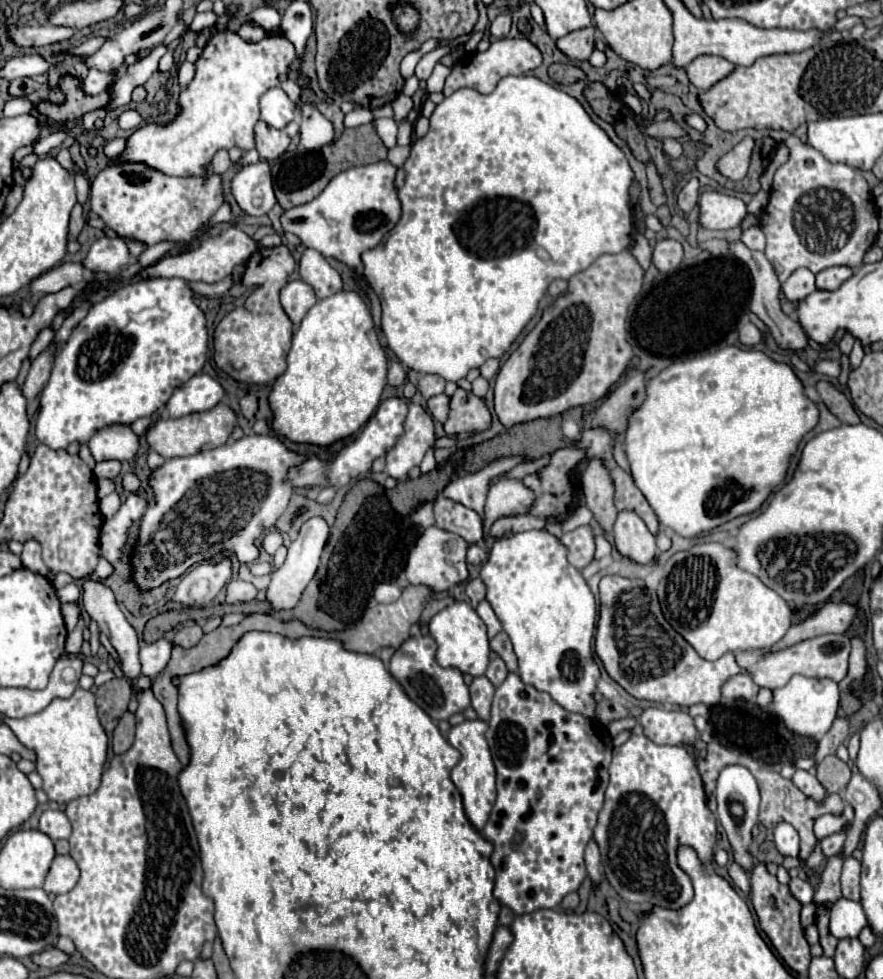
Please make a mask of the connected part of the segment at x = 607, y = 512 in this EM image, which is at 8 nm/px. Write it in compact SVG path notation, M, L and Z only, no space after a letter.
M600 460L590 462L586 472L582 474L580 484L586 496L586 508L592 510L596 522L604 532L612 532L618 510L614 508L614 502L612 502L612 494L614 494L612 480Z

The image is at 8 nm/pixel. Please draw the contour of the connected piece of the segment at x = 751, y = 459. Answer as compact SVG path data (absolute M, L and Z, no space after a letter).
M728 346L692 362L668 366L648 382L646 400L630 414L624 448L634 484L640 488L664 528L694 538L736 516L758 510L784 480L788 458L800 438L818 422L818 408L802 394L802 382L790 366L770 360L756 348Z

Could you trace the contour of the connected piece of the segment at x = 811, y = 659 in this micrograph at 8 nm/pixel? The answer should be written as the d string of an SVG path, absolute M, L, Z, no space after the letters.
M824 634L816 638L808 638L804 642L798 642L790 648L778 650L778 652L764 652L764 650L750 650L750 652L738 652L736 660L740 666L744 666L754 682L762 688L776 690L784 686L794 674L808 676L808 678L830 678L830 680L844 680L848 674L848 658L850 658L850 638L846 634Z

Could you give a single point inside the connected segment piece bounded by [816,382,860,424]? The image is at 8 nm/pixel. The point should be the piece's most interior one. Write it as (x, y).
(838, 404)

